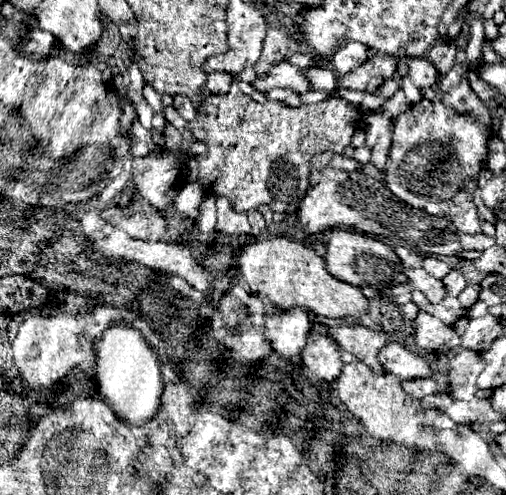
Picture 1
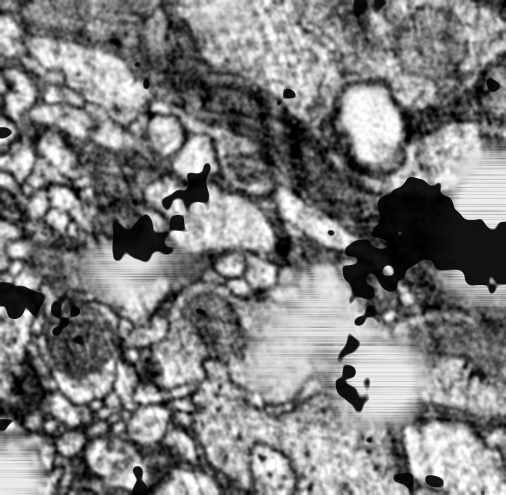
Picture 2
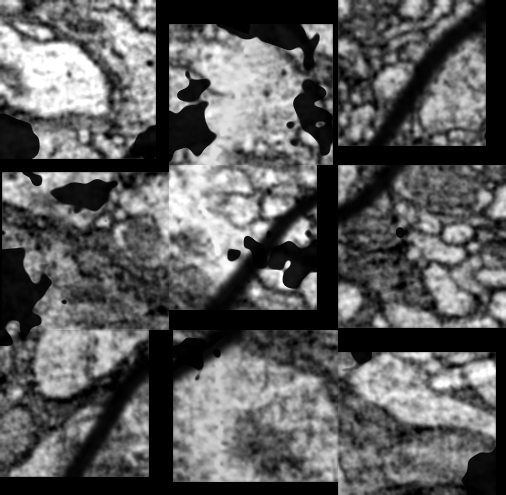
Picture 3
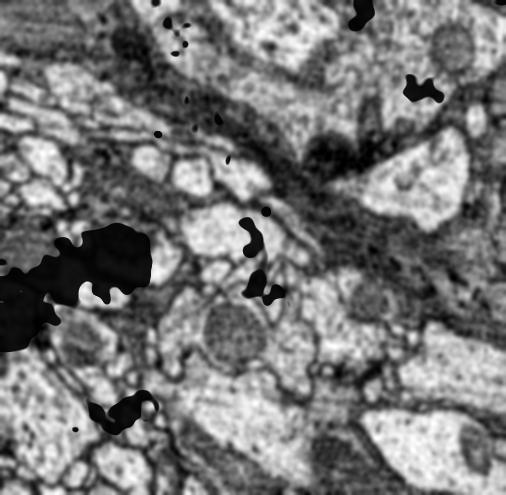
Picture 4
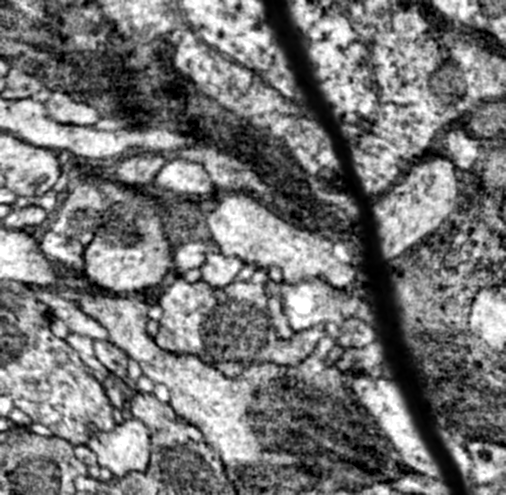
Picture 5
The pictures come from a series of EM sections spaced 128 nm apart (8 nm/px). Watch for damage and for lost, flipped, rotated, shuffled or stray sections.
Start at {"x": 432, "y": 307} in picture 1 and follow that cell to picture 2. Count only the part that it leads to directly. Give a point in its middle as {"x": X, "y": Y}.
{"x": 44, "y": 174}

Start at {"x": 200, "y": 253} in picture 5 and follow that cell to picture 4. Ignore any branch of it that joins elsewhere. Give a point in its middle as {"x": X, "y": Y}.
{"x": 214, "y": 271}

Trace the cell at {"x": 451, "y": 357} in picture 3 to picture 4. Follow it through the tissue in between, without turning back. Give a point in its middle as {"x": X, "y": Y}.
{"x": 16, "y": 125}

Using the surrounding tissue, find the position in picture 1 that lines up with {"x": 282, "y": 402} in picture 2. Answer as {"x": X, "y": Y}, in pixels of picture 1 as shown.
{"x": 224, "y": 88}

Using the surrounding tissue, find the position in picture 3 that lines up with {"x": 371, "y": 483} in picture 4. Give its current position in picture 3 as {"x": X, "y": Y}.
{"x": 119, "y": 46}

